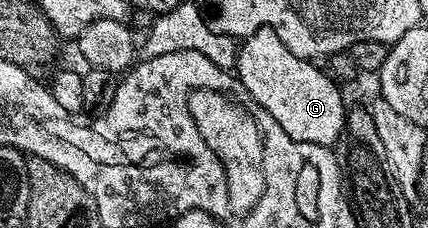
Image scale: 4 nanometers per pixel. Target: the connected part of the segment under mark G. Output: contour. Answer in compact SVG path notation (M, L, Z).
M262 27L241 40L236 74L255 101L276 117L276 125L288 137L328 148L333 148L342 138L348 110L347 104L342 104L343 88L317 62L292 53L272 29Z

